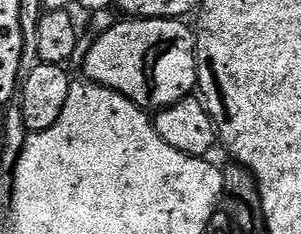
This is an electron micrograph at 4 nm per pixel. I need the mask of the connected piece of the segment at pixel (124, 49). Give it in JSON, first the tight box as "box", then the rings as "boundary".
{"box":[84,19,197,113],"boundary":[[[129,19],[116,23],[92,43],[84,59],[85,80],[122,93],[155,113],[197,90],[196,32],[184,19]]]}

